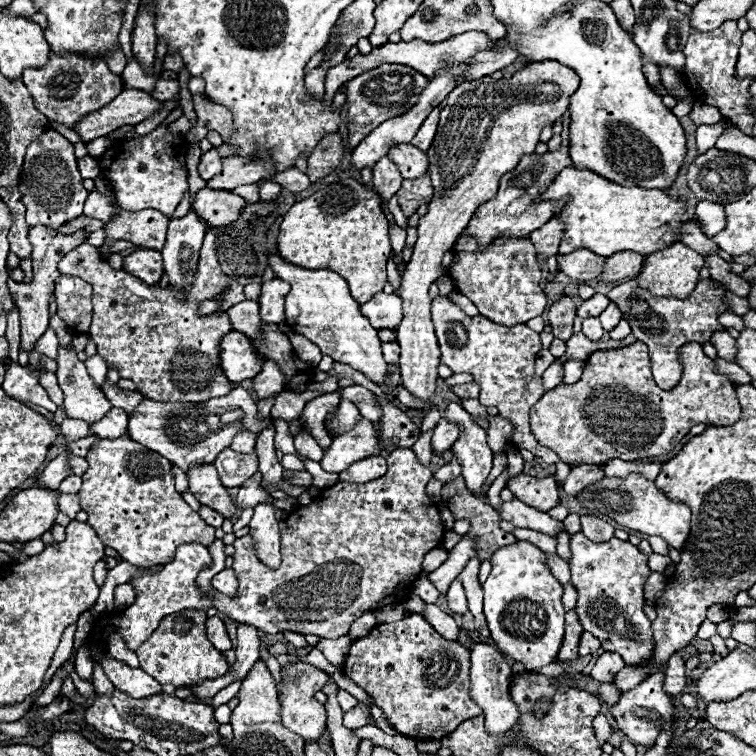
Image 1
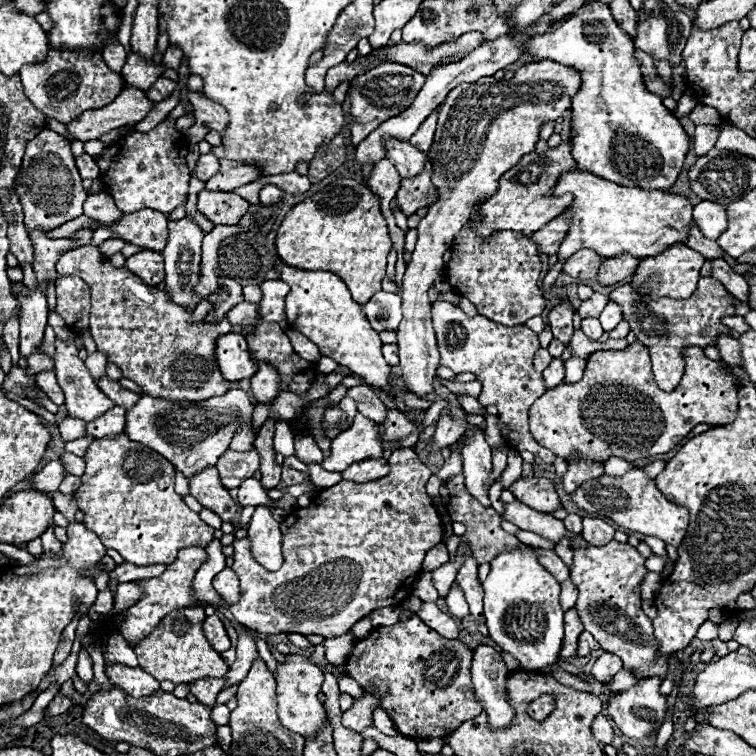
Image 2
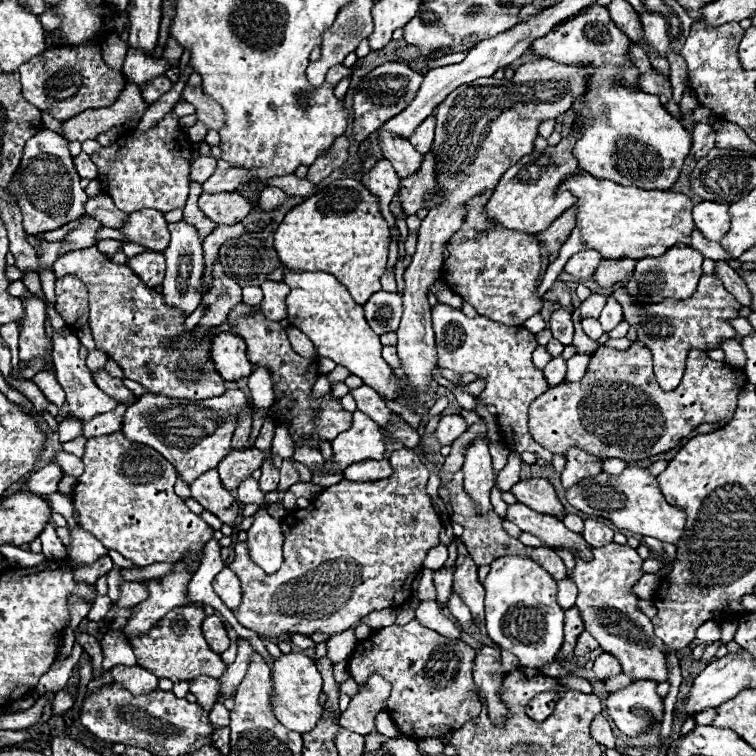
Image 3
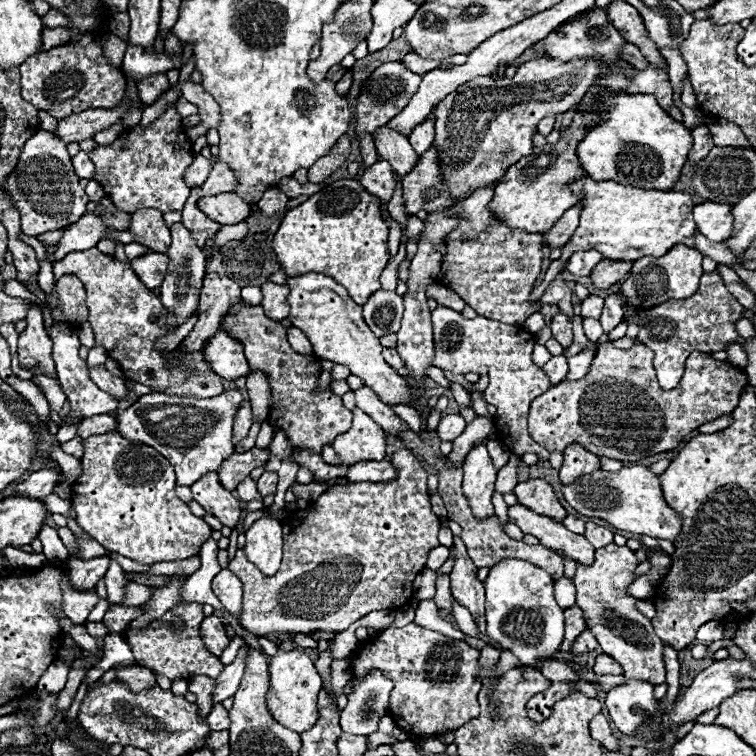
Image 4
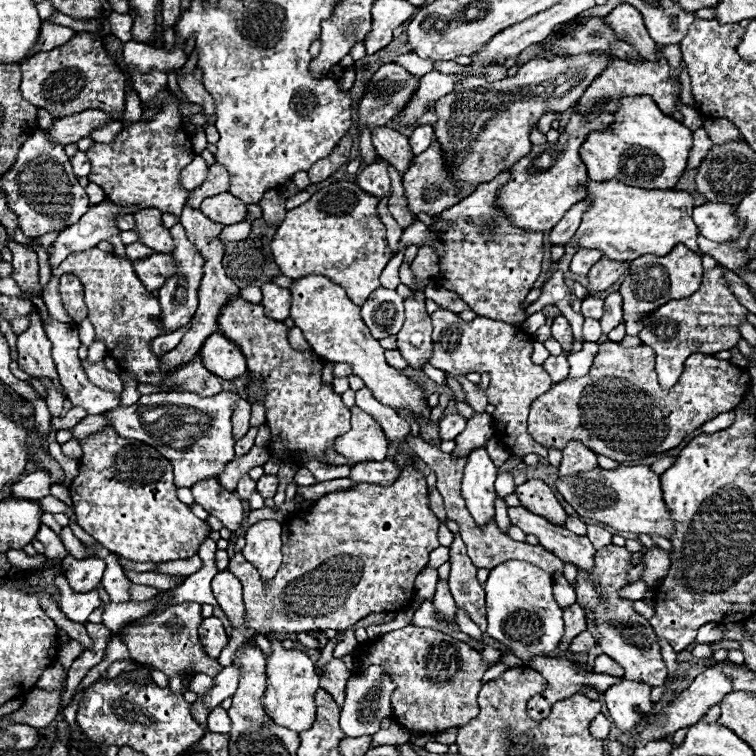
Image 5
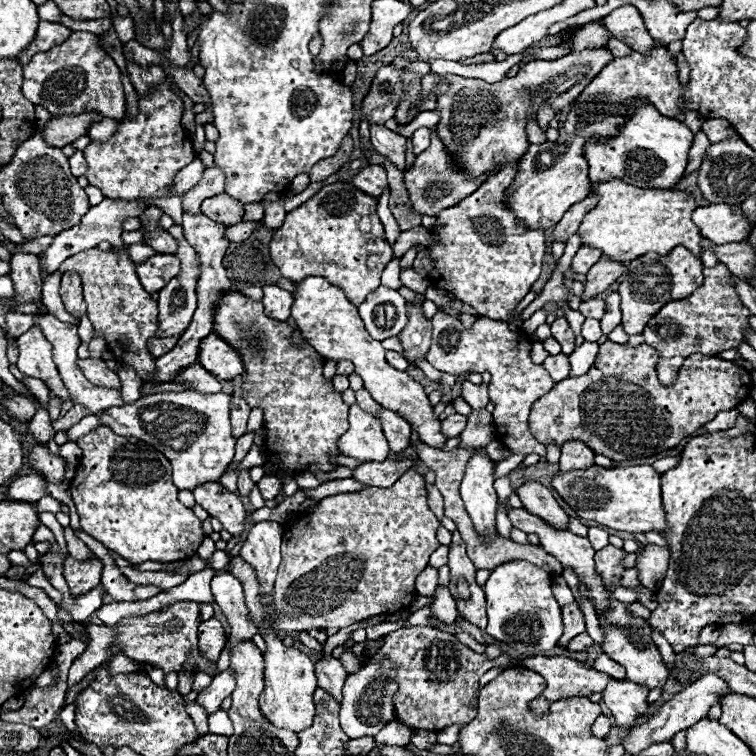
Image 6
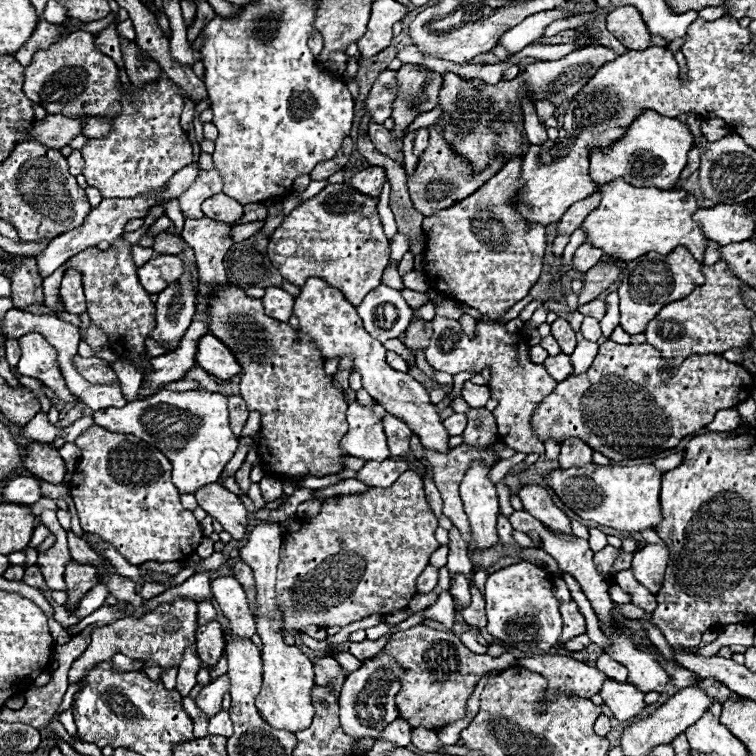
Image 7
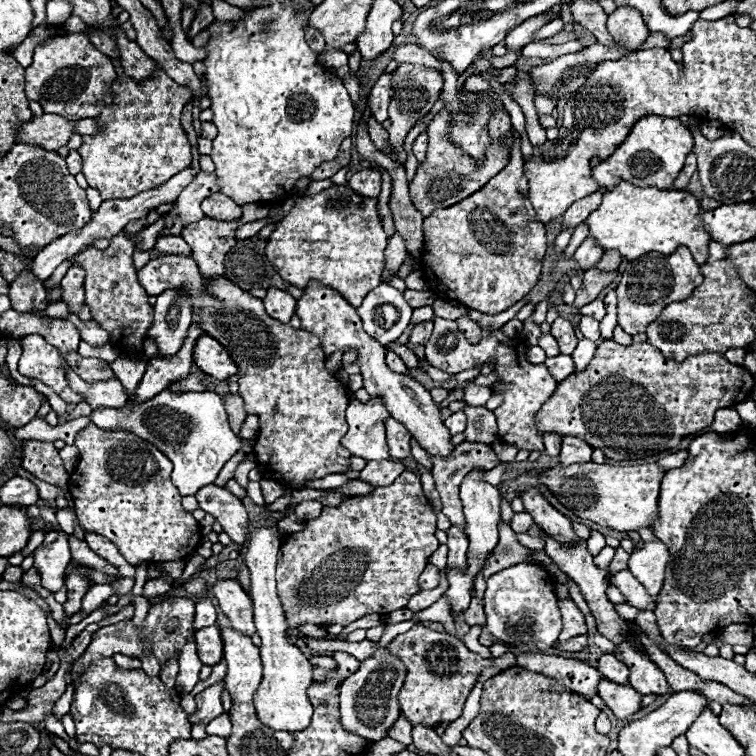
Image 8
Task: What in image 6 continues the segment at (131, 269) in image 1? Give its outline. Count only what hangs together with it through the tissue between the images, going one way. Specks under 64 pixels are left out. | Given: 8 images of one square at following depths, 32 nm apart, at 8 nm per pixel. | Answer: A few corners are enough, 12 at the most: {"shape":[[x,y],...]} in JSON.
{"shape":[[156,254],[136,272],[148,292],[178,276],[178,258]]}

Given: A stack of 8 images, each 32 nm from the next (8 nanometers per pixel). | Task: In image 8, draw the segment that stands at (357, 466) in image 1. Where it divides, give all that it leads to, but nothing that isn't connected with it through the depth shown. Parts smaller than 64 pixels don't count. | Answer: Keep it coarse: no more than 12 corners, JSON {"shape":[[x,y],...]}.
{"shape":[[396,460],[368,462],[360,480],[390,486],[406,466]]}

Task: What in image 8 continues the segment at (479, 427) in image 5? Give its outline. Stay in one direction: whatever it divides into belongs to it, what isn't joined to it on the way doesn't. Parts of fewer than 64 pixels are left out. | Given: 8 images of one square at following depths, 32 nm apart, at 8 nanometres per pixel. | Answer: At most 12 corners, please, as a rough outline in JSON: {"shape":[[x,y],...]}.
{"shape":[[466,406],[468,442],[492,444],[496,416],[484,406]]}

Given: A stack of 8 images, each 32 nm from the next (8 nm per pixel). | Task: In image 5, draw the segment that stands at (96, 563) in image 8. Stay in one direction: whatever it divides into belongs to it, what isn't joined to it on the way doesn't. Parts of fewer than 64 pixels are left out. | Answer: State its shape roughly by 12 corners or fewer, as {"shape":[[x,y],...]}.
{"shape":[[68,526],[60,530],[66,550],[72,556],[85,559],[82,542]]}

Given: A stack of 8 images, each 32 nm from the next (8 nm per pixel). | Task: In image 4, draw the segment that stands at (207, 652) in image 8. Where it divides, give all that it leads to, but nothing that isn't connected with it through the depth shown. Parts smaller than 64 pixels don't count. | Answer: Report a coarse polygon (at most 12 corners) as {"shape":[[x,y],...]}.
{"shape":[[206,616],[206,648],[216,656],[230,644],[218,616]]}

